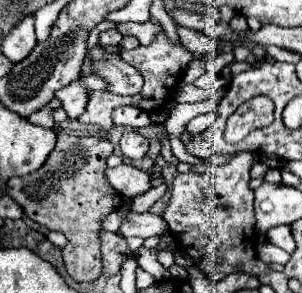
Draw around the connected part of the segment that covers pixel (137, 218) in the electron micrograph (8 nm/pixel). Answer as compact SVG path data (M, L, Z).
M123 198L123 222L119 226L121 236L139 236L139 238L149 238L149 236L161 236L165 232L165 220L159 214L151 212L133 212L131 210L131 200Z

